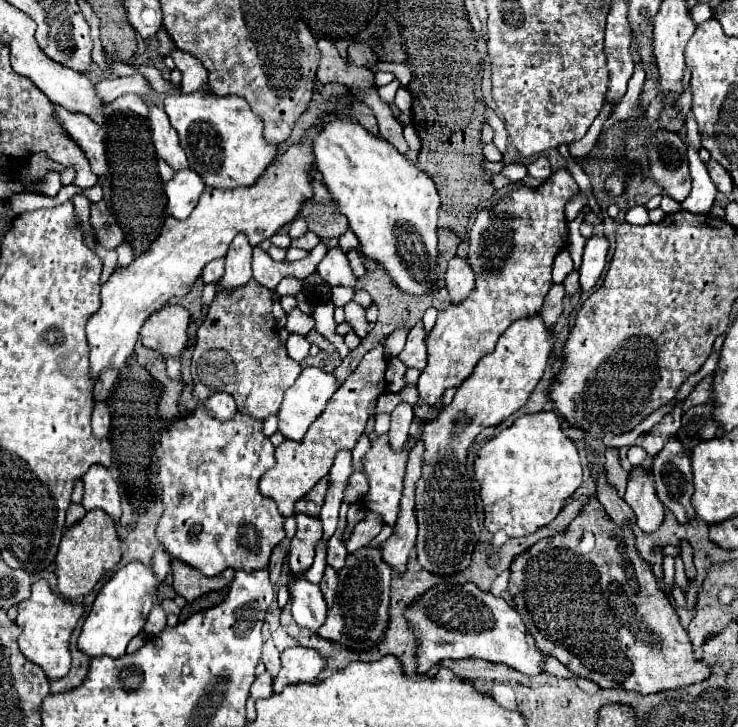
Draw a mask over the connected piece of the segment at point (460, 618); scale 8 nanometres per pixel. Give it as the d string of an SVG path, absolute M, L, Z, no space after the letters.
M473 582L459 586L437 584L405 608L409 630L417 640L417 672L425 674L445 658L483 658L507 664L527 676L541 672L543 654L535 648L531 634L521 622L515 608L489 592L479 590Z

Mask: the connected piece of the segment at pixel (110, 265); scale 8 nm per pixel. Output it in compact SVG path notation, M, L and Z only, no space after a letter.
M93 230L93 240L95 240L95 252L99 254L99 258L103 260L103 272L101 272L101 282L105 282L105 278L109 278L113 274L113 270L117 268L117 252L115 250L107 250L105 246L101 246L97 242L95 230Z

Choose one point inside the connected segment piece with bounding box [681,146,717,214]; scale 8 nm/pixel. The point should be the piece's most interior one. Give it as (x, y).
(702, 196)

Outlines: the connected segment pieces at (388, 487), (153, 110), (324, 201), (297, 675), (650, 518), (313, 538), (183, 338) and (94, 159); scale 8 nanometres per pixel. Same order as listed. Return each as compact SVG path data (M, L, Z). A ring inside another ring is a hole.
M387 434L377 436L371 442L371 450L363 458L365 474L369 476L369 492L363 498L363 506L371 512L377 512L383 516L387 524L395 524L397 512L399 512L399 500L401 500L401 490L403 490L403 474L405 474L405 464L407 464L407 450L413 446L411 440L405 442L405 448L401 452L393 452L387 442Z
M151 104L151 106L149 106L149 122L151 122L151 128L153 128L153 144L155 144L157 154L159 154L173 170L189 168L187 156L185 156L183 148L179 146L177 132L175 132L173 126L169 124L169 118L167 118L165 110L161 110L159 106Z
M311 178L311 186L313 186L313 198L305 202L305 206L299 212L299 218L305 218L309 230L315 232L319 238L341 236L349 228L347 218L341 216L327 188L317 178Z
M295 646L281 654L281 670L273 682L273 690L279 694L289 684L315 682L319 672L327 666L327 660L313 648Z
M633 470L629 474L625 502L637 516L637 524L643 532L655 532L663 522L663 504L657 498L657 490L653 486L653 476L645 470Z
M297 514L297 532L289 544L289 568L293 574L303 574L311 564L315 556L315 542L323 536L321 522L309 514Z
M167 304L145 320L141 328L141 342L145 348L151 348L161 356L179 358L181 350L187 346L189 340L187 326L189 312L179 304L175 306Z
M53 104L53 114L57 124L81 146L85 158L91 164L95 174L107 174L107 160L105 160L105 130L97 122L89 120L81 112L69 112L63 106Z

